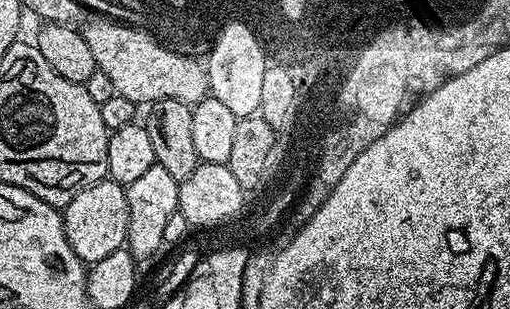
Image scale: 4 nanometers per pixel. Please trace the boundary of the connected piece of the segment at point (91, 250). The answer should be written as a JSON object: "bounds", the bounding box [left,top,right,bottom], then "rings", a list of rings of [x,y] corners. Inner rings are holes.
{"bounds":[62,178,129,265],"rings":[[[105,178],[100,183],[89,185],[73,197],[66,207],[62,208],[65,237],[73,249],[73,253],[84,265],[93,265],[97,261],[105,261],[113,253],[124,250],[129,229],[129,201],[124,184],[114,183]]]}

